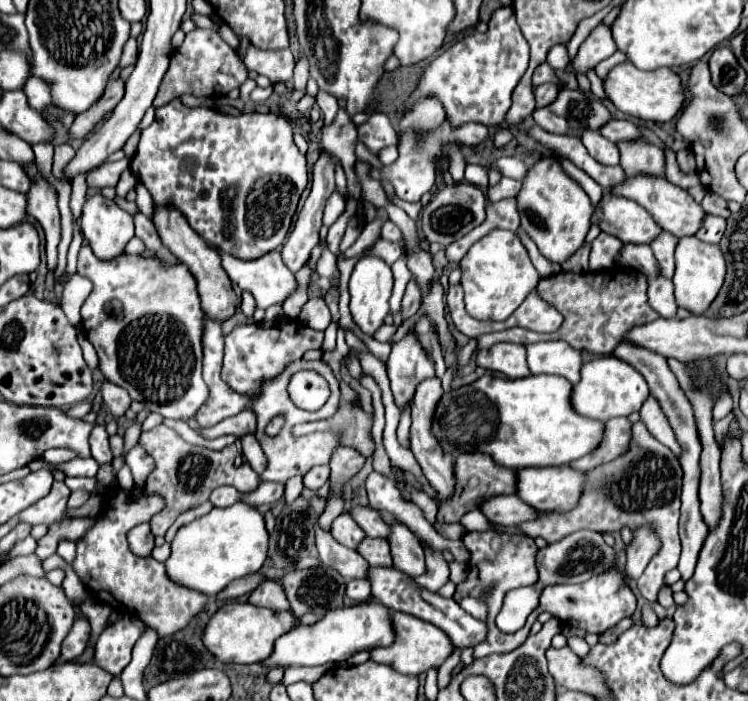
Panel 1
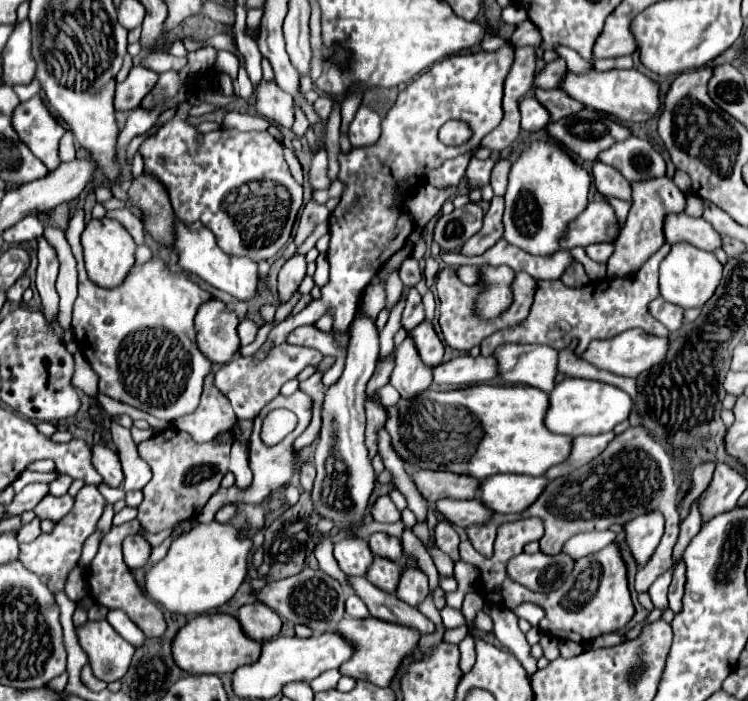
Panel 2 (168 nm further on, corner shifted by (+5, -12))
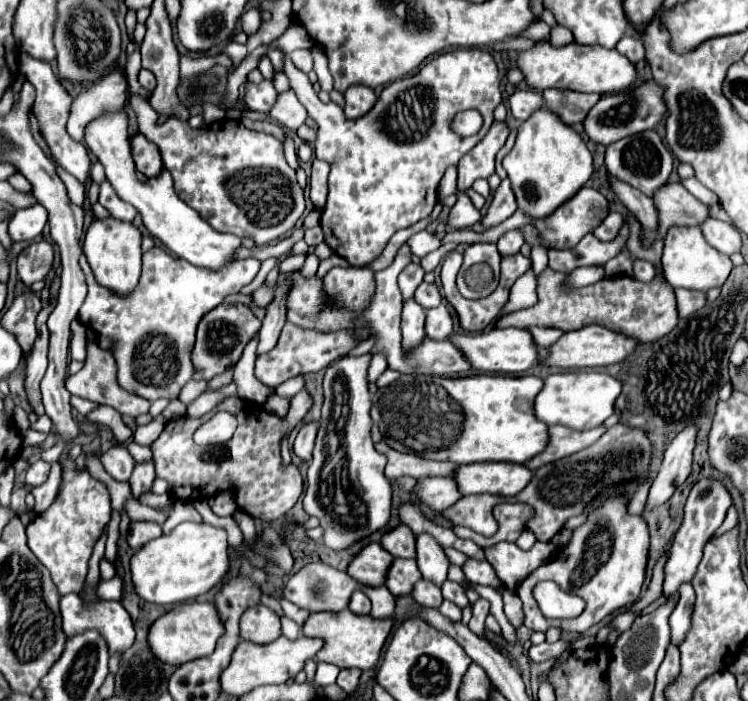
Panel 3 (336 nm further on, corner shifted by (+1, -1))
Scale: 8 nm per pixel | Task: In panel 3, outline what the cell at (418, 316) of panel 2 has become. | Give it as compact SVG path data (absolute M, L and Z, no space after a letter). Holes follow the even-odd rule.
M424 281L422 285L418 285L414 299L416 299L424 309L432 309L432 307L438 307L438 305L442 303L442 297L440 297L438 287L436 287L434 283L426 283L426 281Z

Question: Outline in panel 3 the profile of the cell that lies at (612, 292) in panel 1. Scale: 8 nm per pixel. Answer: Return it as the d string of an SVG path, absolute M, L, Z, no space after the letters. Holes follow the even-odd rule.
M546 269L538 277L538 301L536 305L510 313L498 321L496 327L552 327L562 331L576 331L588 325L602 325L606 329L614 329L642 345L654 343L662 339L662 335L670 333L674 325L678 325L678 311L672 287L662 281L654 279L652 283L640 283L630 277L616 277L616 279L602 279L594 285L576 289L576 291L562 291L560 283L566 275Z

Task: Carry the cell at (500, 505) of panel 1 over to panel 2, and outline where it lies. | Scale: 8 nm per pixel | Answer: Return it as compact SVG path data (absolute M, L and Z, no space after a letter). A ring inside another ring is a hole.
M478 498L474 500L438 500L436 502L442 516L460 528L468 528L470 524L486 524L494 510L486 508Z

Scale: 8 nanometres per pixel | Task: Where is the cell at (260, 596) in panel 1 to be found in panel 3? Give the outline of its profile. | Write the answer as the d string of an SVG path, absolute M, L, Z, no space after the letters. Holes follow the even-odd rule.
M256 605L246 609L240 619L240 639L252 643L272 643L282 635L280 631L280 617L268 609L266 605Z

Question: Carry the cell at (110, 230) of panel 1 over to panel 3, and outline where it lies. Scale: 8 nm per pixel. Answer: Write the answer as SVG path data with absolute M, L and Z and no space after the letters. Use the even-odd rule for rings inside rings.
M114 217L96 219L84 237L84 255L98 281L98 285L110 289L118 297L128 297L140 279L142 271L142 251L140 251L140 231L132 223L122 223Z

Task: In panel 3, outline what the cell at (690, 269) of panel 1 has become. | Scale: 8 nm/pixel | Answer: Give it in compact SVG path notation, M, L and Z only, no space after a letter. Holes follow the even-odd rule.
M670 227L664 237L664 255L662 255L662 267L666 281L676 289L698 289L708 291L712 287L722 287L732 271L730 257L718 253L714 247L710 247L700 231L700 227Z

